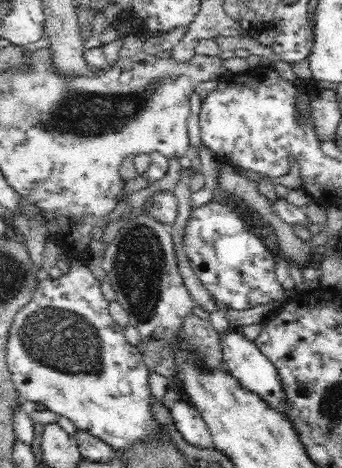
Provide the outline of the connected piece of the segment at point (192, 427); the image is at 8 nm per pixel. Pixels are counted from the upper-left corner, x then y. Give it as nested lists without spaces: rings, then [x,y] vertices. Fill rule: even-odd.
[[[184,398],[170,409],[175,427],[184,439],[201,449],[213,447],[212,435],[202,418],[202,413]]]

